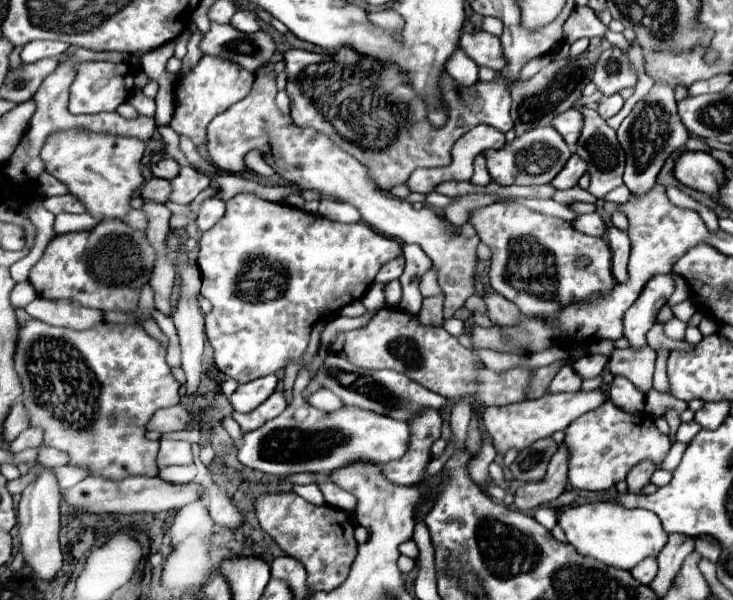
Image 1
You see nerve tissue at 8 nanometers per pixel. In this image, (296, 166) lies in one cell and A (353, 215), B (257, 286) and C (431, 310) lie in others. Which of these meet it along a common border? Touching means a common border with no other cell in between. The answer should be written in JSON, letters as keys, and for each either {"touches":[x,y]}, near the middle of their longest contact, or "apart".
{"A":{"touches":[348,204]},"B":{"touches":[380,233]},"C":{"touches":[443,307]}}

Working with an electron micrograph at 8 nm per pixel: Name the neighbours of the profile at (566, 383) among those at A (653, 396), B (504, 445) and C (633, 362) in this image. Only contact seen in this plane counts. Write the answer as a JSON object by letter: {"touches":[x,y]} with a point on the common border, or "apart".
{"A":"apart","B":{"touches":[563,392]},"C":"apart"}

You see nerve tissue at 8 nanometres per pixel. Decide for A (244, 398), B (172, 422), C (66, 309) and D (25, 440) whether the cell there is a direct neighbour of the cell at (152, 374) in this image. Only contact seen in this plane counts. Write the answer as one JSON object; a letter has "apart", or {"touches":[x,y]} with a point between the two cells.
{"A":"apart","B":{"touches":[157,410]},"C":{"touches":[65,326]},"D":{"touches":[41,431]}}

